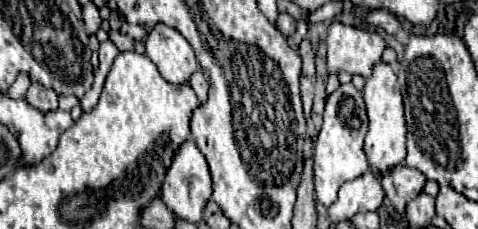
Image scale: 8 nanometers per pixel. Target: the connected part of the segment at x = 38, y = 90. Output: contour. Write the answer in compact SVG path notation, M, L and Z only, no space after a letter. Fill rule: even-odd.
M31 83L25 93L27 103L39 111L57 111L57 93L39 83Z

